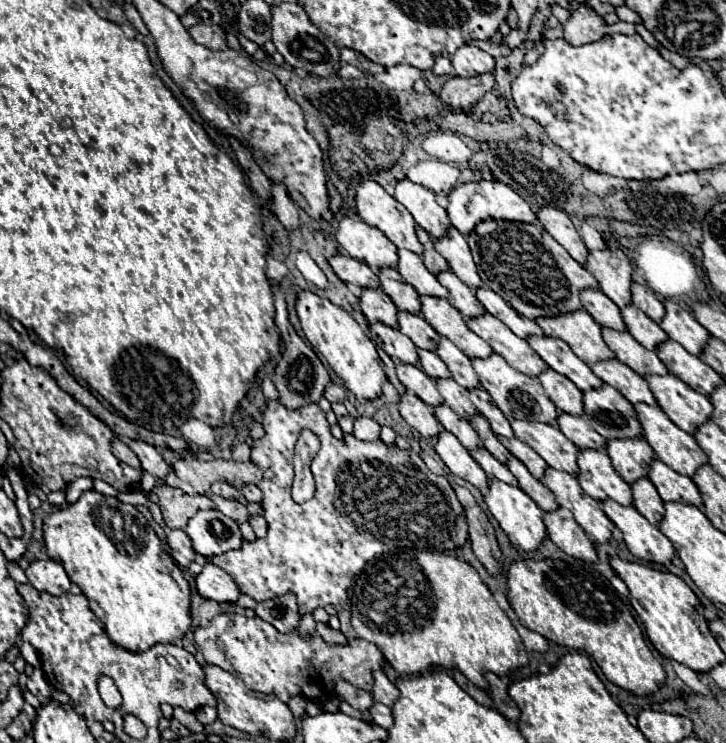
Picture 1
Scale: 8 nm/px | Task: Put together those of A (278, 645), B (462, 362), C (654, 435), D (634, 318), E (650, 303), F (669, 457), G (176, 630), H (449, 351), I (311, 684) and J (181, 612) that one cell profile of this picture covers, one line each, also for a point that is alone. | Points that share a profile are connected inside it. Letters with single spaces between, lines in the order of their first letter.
A I
B H
C F
D
E
G J

